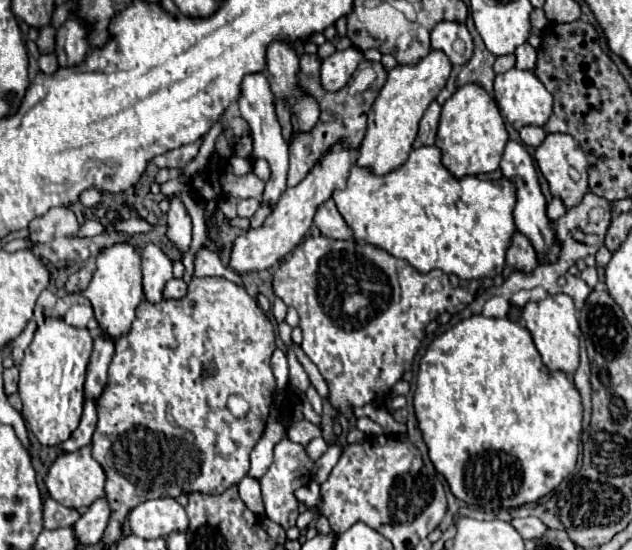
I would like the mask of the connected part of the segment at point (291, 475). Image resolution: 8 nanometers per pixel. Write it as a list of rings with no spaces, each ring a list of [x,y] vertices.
[[[284,435],[282,441],[274,447],[274,463],[270,465],[270,469],[260,479],[262,501],[264,501],[264,507],[266,507],[266,517],[268,519],[276,521],[284,529],[296,525],[296,519],[298,519],[300,513],[298,513],[298,499],[294,497],[294,491],[298,487],[306,485],[312,479],[312,467],[314,467],[314,461],[308,457],[306,449],[302,445],[290,441]]]

